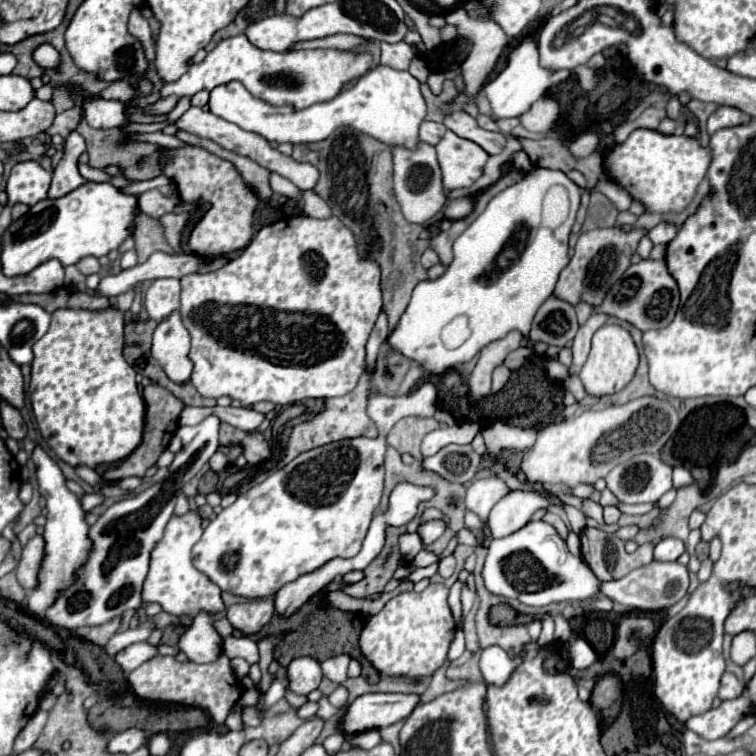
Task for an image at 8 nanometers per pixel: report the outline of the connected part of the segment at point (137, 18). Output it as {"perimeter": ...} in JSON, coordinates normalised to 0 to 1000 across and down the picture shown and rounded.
{"perimeter":[[[177,9],[177,12],[172,15],[169,41],[172,41],[177,49],[183,49],[183,52],[188,54],[196,81],[198,81],[198,83],[204,83],[204,65],[206,65],[206,57],[204,57],[204,49],[201,49],[198,33],[196,33],[196,25],[185,17],[185,9]]]}

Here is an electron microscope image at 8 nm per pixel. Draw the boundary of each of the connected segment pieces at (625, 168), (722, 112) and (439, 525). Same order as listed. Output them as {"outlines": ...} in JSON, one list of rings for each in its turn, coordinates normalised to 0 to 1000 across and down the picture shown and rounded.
{"outlines":[[[[839,171],[828,187],[815,189],[799,202],[799,224],[807,239],[828,250],[860,282],[905,279],[915,269],[929,237],[934,237],[939,213],[939,194],[931,194],[921,179],[881,179],[865,171]]],[[[952,139],[937,157],[937,176],[947,176],[950,171],[958,171],[958,168],[971,168],[971,165],[981,165],[981,163],[989,163],[992,155],[974,144],[974,142],[960,142],[960,139]]],[[[563,689],[563,692],[556,692],[553,694],[553,708],[556,708],[556,716],[561,724],[566,724],[569,718],[574,718],[590,700],[590,692],[587,689]]]]}

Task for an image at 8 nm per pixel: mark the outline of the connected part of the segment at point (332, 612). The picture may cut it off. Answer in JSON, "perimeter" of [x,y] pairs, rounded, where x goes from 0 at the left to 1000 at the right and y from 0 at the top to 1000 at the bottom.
{"perimeter":[[[423,782],[421,787],[415,787],[410,795],[405,795],[386,816],[373,816],[373,813],[362,813],[360,821],[339,840],[333,840],[336,848],[344,848],[349,843],[365,843],[370,837],[376,837],[373,848],[362,856],[362,874],[368,874],[373,882],[378,882],[386,872],[392,869],[415,869],[418,874],[431,874],[434,869],[442,869],[442,866],[452,866],[452,864],[460,864],[463,869],[468,869],[476,880],[479,880],[479,896],[487,901],[487,903],[497,903],[500,901],[500,888],[489,880],[489,874],[476,864],[476,856],[474,856],[474,843],[476,843],[476,835],[481,829],[481,816],[479,811],[458,811],[458,808],[450,808],[450,806],[442,806],[437,800],[429,800],[429,784]]]}

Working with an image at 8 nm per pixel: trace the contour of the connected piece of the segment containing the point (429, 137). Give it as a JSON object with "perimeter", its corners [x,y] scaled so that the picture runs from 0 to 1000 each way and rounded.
{"perimeter":[[[561,160],[561,163],[556,165],[556,179],[553,179],[553,184],[556,184],[558,189],[577,192],[577,189],[579,189],[579,187],[587,181],[587,176],[590,176],[590,168],[587,168],[585,163]]]}

